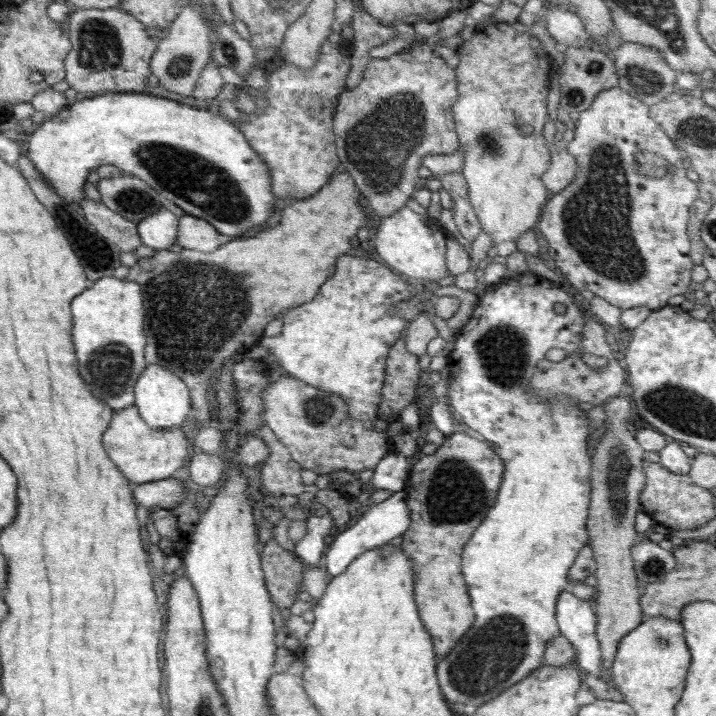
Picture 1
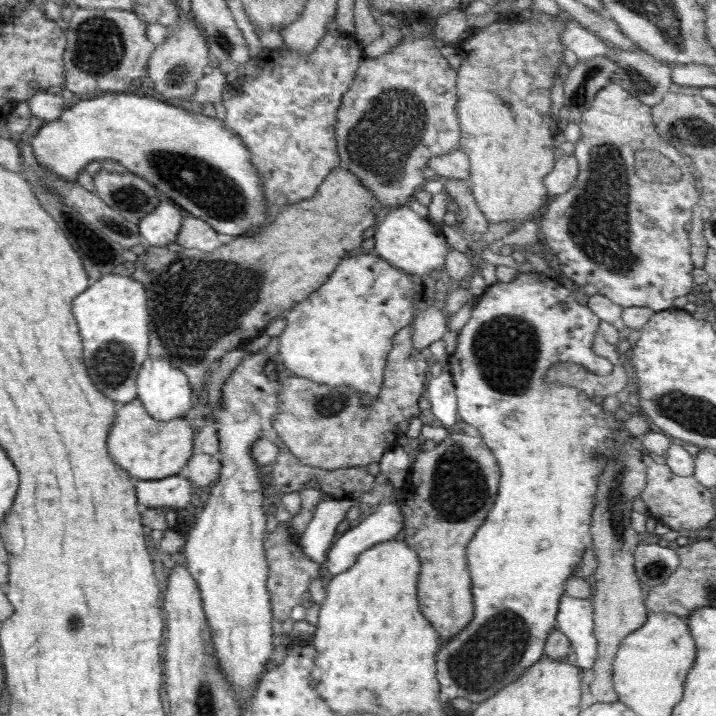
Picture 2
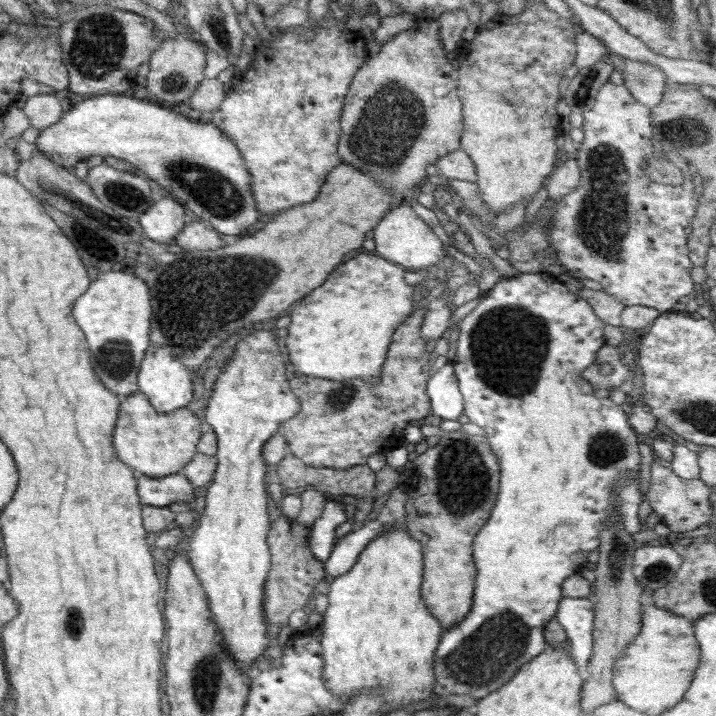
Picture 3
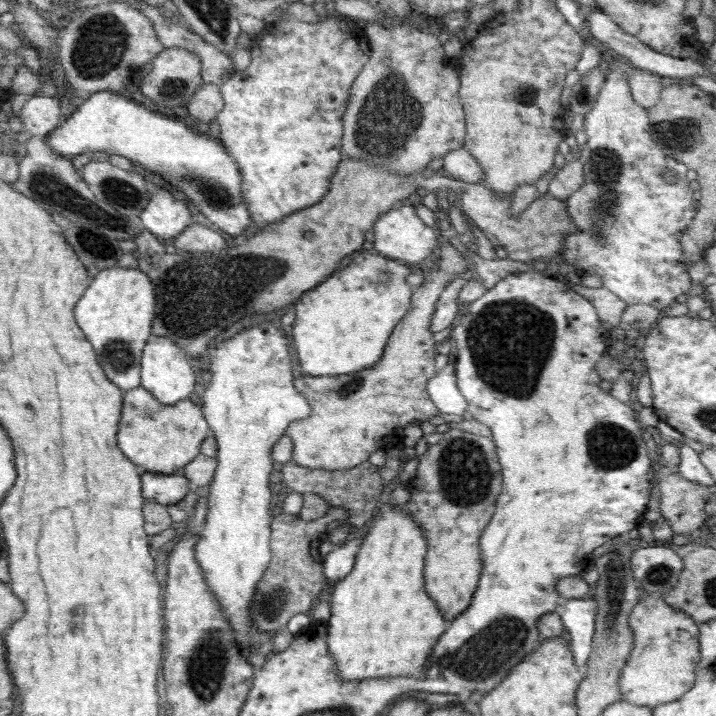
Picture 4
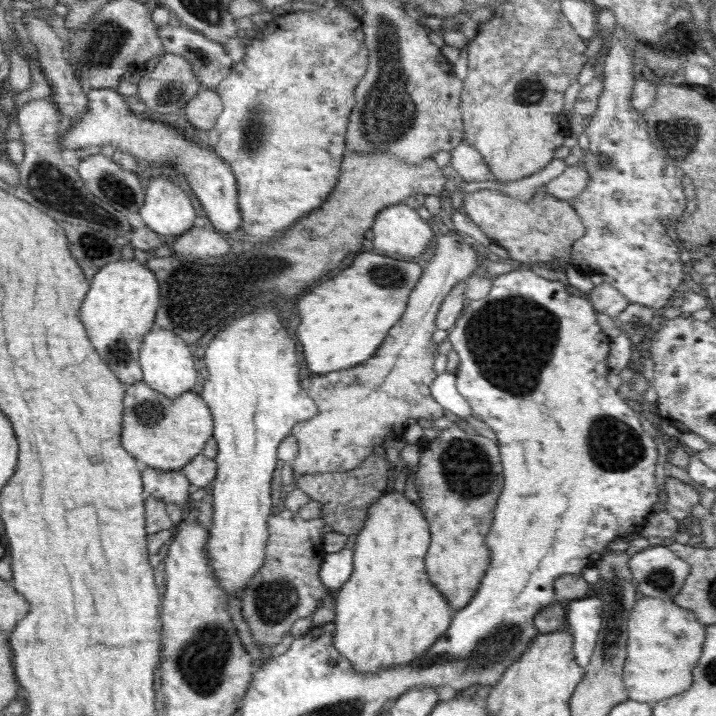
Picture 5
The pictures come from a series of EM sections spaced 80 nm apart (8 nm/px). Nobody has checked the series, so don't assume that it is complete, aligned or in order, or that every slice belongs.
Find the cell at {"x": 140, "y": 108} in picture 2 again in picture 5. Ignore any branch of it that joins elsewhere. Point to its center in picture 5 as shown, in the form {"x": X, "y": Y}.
{"x": 109, "y": 121}

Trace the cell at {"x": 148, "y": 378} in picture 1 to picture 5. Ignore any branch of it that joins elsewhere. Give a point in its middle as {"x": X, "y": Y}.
{"x": 168, "y": 365}

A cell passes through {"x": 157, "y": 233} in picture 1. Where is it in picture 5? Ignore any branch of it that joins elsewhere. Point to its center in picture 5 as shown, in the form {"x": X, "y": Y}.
{"x": 169, "y": 210}

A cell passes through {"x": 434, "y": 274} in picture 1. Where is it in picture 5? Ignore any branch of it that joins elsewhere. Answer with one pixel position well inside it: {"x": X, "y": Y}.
{"x": 401, "y": 229}

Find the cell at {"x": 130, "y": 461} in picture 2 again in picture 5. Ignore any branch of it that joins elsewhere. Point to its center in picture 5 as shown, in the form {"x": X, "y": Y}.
{"x": 166, "y": 434}

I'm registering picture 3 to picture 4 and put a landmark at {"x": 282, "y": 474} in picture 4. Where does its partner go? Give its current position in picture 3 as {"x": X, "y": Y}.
{"x": 282, "y": 474}

